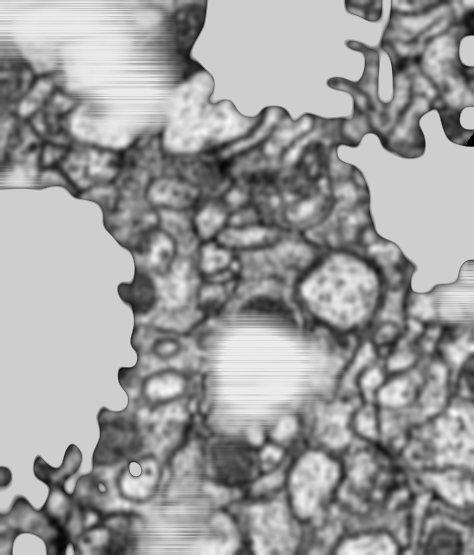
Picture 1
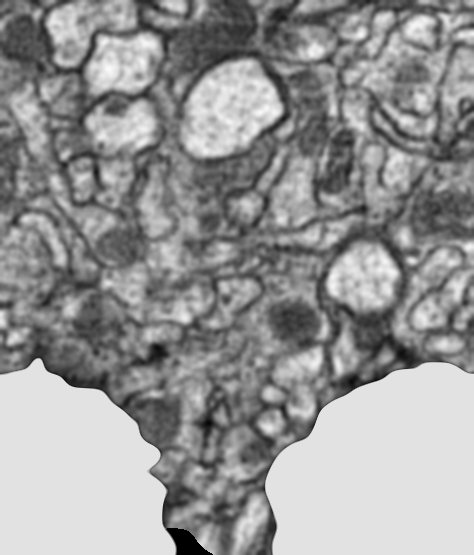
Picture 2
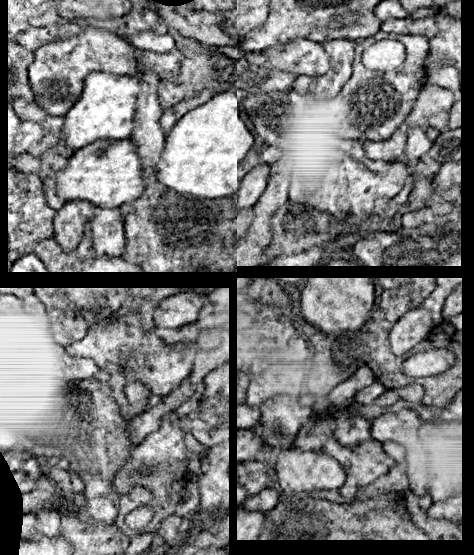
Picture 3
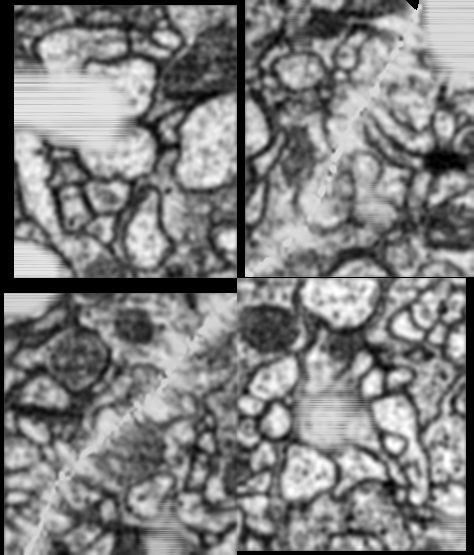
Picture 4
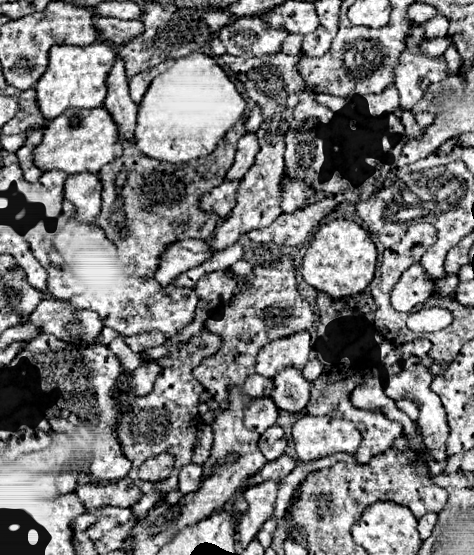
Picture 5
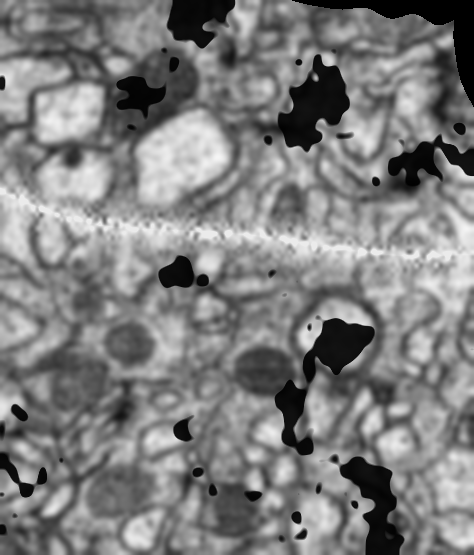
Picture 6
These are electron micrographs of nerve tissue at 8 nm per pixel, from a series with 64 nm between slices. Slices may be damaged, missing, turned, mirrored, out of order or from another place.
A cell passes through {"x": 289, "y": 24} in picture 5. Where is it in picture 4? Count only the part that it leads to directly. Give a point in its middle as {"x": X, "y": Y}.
{"x": 346, "y": 58}

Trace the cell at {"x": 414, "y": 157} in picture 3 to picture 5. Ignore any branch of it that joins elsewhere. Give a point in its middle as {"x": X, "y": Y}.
{"x": 414, "y": 64}

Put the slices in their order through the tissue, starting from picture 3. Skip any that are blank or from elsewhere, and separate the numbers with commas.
3, 5, 2, 4, 6, 1

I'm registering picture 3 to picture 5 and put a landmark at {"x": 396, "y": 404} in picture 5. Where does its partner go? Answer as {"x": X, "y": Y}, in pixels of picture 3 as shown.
{"x": 384, "y": 447}

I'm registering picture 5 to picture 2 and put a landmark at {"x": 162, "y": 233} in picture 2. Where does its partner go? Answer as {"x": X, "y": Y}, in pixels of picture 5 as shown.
{"x": 136, "y": 240}

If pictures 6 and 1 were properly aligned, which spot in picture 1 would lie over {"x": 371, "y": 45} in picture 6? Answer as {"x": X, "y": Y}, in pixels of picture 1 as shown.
{"x": 399, "y": 3}

